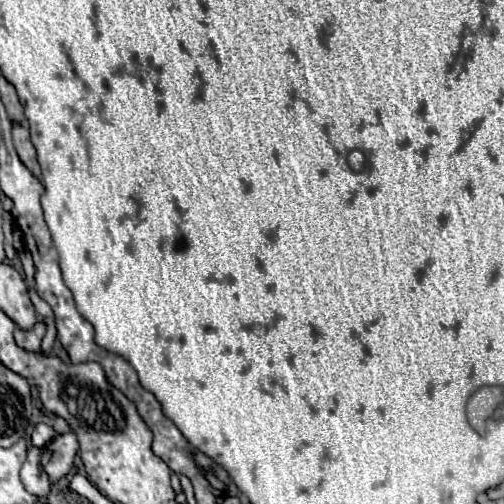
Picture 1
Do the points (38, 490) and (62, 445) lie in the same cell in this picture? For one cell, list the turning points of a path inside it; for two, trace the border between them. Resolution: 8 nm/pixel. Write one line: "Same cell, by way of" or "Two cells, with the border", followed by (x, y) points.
Two cells, with the border (41, 448), (40, 467), (42, 468), (42, 471), (44, 471), (44, 473), (46, 473), (46, 475), (50, 477), (50, 481), (53, 482)

